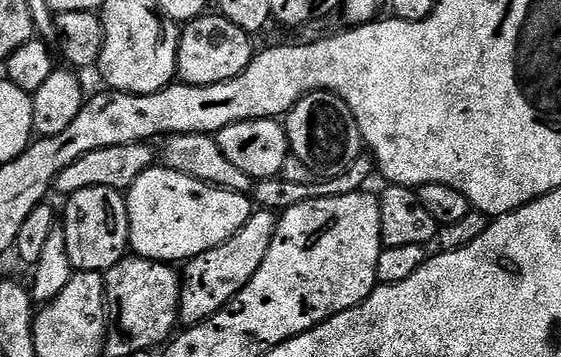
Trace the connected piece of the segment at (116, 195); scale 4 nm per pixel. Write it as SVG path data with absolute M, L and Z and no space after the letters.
M86 187L86 191L78 191L71 194L67 198L68 206L65 207L64 213L62 209L62 224L64 234L66 235L66 255L70 255L70 263L73 270L81 273L99 273L103 274L110 267L114 267L114 263L118 263L129 252L130 246L128 243L128 202L125 194L119 189L111 189L110 187Z

